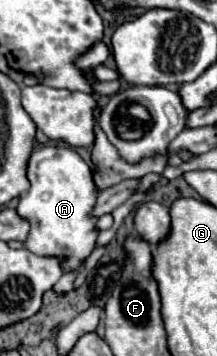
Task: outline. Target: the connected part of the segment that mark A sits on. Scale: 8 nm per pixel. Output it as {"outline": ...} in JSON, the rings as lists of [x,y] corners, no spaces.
{"outline":[[[35,140],[33,152],[27,160],[27,180],[31,182],[31,188],[19,198],[19,204],[17,204],[19,216],[31,222],[31,234],[25,246],[39,256],[65,256],[67,260],[63,268],[73,270],[75,266],[79,266],[83,258],[87,258],[93,252],[95,238],[99,234],[95,230],[97,218],[91,218],[91,208],[95,204],[95,188],[93,188],[89,164],[71,146],[49,146]]]}

